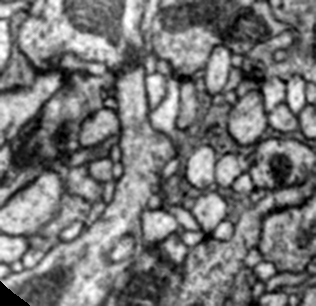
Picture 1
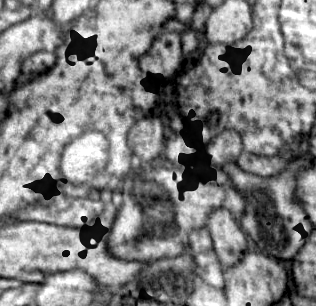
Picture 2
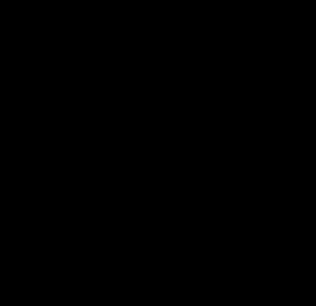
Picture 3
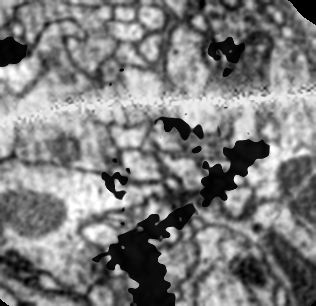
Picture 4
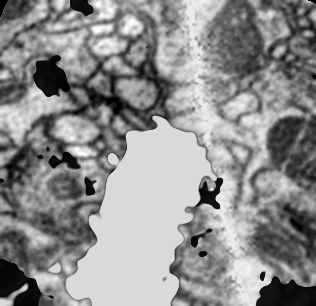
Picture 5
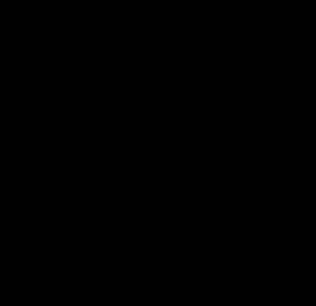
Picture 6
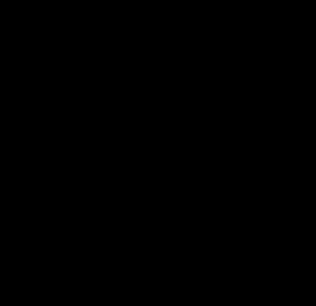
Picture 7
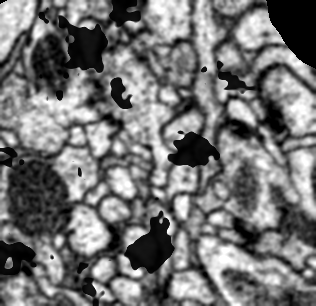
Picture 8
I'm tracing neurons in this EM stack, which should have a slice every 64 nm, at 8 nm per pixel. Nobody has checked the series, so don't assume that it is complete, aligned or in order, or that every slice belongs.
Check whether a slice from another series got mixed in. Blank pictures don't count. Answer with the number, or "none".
2

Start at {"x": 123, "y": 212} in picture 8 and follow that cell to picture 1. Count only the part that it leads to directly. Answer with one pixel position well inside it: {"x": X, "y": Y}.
{"x": 229, "y": 166}

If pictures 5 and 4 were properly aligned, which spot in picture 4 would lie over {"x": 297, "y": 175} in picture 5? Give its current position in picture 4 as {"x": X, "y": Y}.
{"x": 297, "y": 215}

